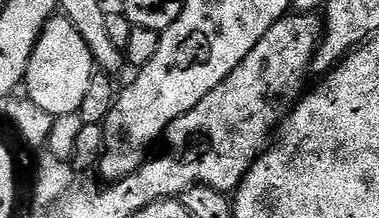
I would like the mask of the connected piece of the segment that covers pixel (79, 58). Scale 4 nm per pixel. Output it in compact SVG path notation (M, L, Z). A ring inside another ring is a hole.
M52 18L39 35L25 77L26 95L41 110L56 118L74 117L79 111L81 101L89 91L89 82L95 75L97 67L91 57L85 38L77 32L66 18Z

